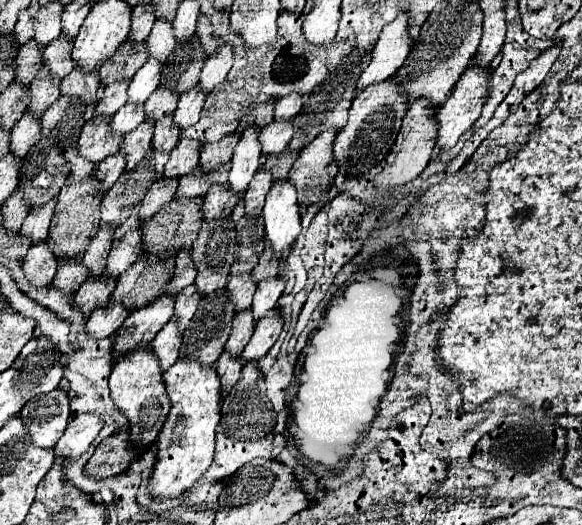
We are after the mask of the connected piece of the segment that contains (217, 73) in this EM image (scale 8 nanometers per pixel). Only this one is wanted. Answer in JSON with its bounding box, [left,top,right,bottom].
[201,44,233,94]

